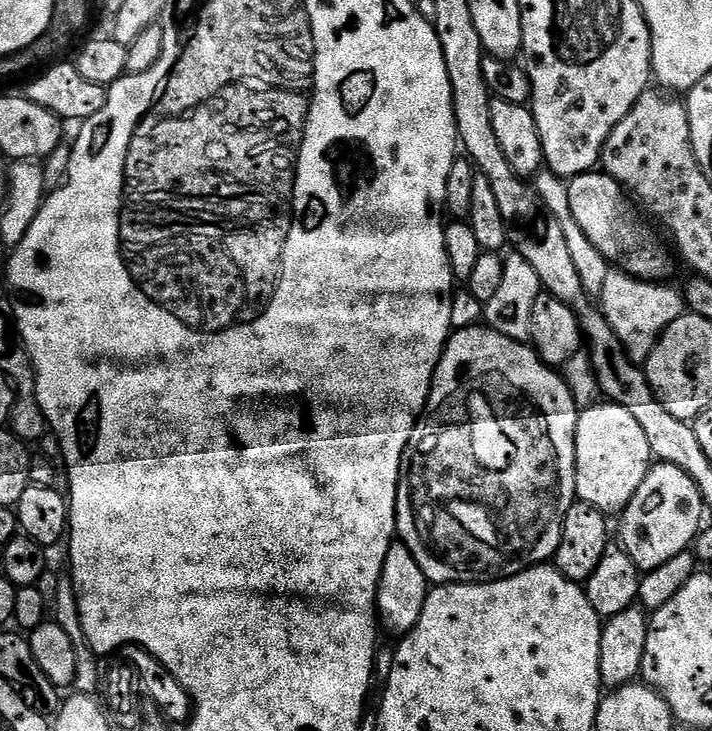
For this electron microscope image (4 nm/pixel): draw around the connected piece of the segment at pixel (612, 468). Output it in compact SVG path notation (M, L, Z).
M597 402L576 417L576 498L605 514L623 513L646 478L654 457L650 442L630 410L611 402Z

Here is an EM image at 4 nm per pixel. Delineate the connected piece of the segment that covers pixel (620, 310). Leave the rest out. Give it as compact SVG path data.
M609 270L602 292L598 297L598 307L603 312L606 322L610 322L610 330L618 334L626 354L633 364L643 365L660 341L660 336L679 316L685 315L686 300L664 282L637 280L623 270Z

